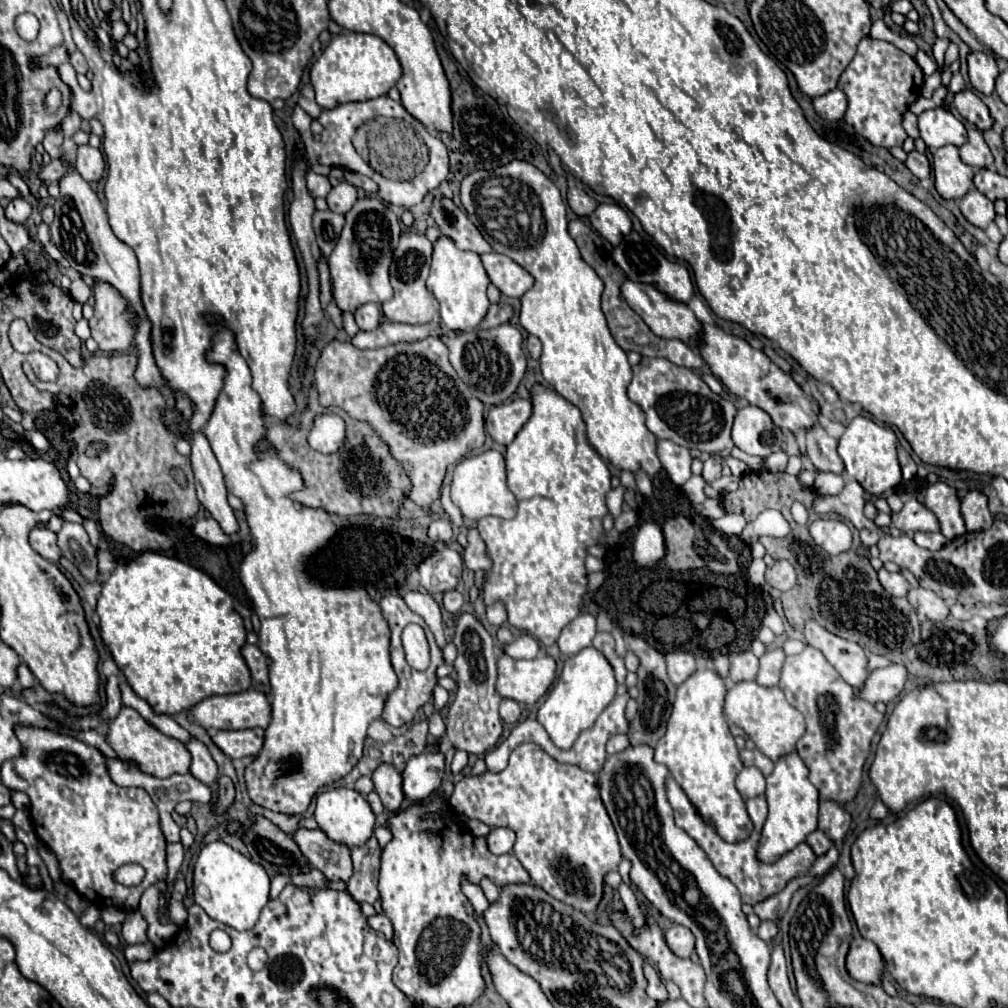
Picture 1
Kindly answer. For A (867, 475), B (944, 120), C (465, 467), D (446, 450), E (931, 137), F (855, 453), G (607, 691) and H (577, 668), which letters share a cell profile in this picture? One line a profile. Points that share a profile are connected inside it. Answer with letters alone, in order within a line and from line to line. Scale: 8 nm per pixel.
A F
B E
C
D
G H

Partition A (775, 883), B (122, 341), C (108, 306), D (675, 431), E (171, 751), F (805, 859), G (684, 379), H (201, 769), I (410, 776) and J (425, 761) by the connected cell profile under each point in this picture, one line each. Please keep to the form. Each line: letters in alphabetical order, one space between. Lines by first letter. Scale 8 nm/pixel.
A F
B C
D G
E
H
I J

